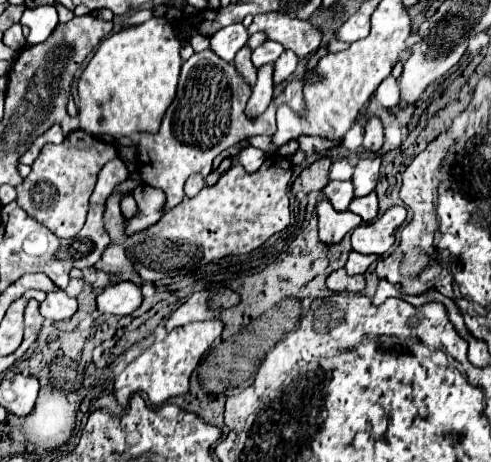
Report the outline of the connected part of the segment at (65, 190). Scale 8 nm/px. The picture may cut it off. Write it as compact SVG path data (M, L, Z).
M72 131L60 145L44 145L36 157L30 175L24 179L18 191L16 203L46 225L56 237L74 237L82 227L88 213L88 199L94 191L98 171L116 157L116 149L98 137L84 131Z

